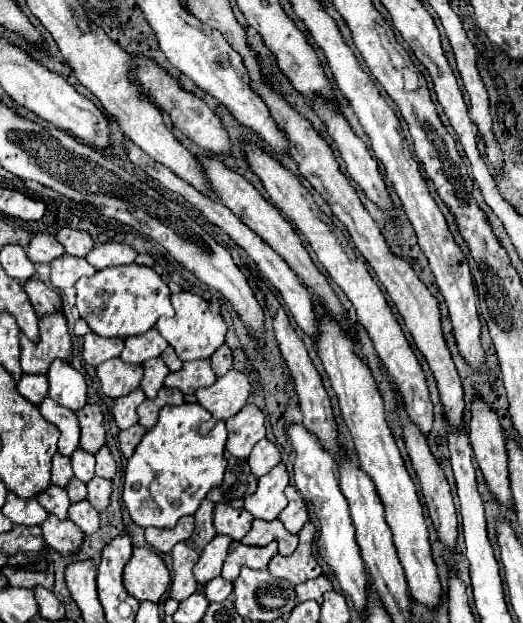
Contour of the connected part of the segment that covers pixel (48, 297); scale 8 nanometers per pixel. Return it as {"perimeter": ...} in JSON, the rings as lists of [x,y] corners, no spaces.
{"perimeter":[[[34,276],[34,280],[30,280],[30,284],[24,284],[24,290],[26,290],[26,294],[28,294],[28,298],[30,298],[30,302],[40,318],[62,310],[60,294],[56,294],[54,288],[40,282],[38,276]]]}

